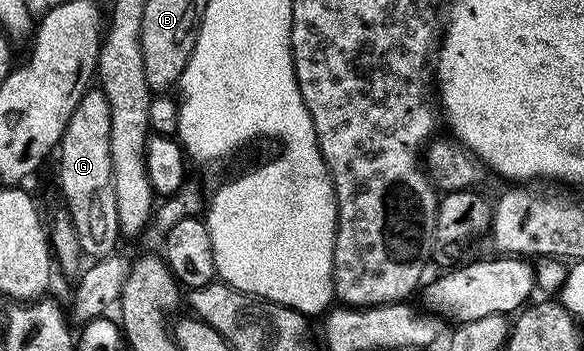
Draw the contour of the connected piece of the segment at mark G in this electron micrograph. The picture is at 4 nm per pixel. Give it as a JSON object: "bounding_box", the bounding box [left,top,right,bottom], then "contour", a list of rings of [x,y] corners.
{"bounding_box":[57,90,121,258],"contour":[[[88,90],[81,98],[81,102],[77,102],[77,110],[73,110],[57,149],[57,157],[59,156],[59,188],[63,191],[64,202],[67,203],[64,204],[65,211],[71,216],[73,230],[77,230],[80,253],[84,257],[91,256],[89,258],[100,258],[114,253],[117,248],[115,243],[121,240],[115,187],[111,181],[110,133],[109,102],[105,98],[105,94],[101,90]]]}

